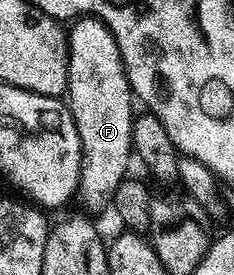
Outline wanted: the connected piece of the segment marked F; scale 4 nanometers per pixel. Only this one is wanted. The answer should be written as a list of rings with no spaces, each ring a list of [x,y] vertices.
[[[96,16],[72,21],[69,37],[69,87],[67,107],[73,115],[73,130],[79,145],[81,181],[79,198],[93,214],[109,206],[115,190],[126,179],[133,150],[133,118],[129,79],[121,51],[109,27]]]

